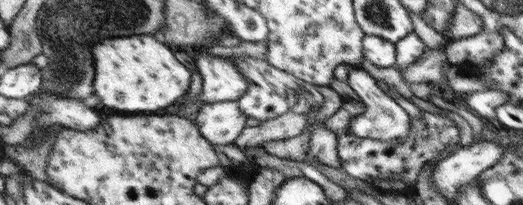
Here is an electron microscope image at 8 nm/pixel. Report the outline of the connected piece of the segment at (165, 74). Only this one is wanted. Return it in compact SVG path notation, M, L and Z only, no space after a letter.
M125 36L125 38L107 38L91 48L95 58L95 80L93 90L101 98L101 104L119 112L159 112L175 104L183 94L189 92L191 72L173 56L173 52L157 42L153 36Z

